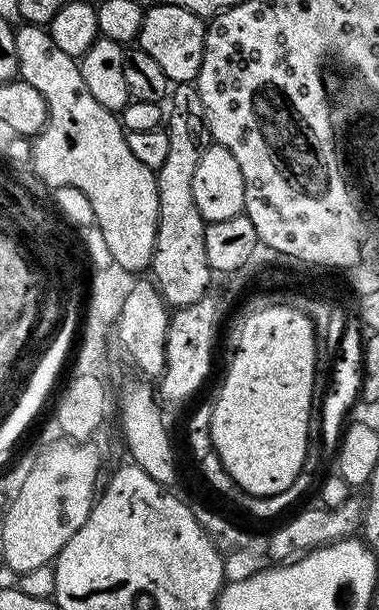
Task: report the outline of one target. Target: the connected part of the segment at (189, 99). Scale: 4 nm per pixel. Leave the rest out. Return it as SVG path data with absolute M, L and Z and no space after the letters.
M177 84L172 87L167 102L167 141L167 161L163 163L163 168L155 172L159 192L159 220L151 278L166 303L170 307L180 308L206 297L208 290L205 289L211 277L205 243L207 223L199 208L195 208L195 196L191 192L195 167L203 152L211 145L207 120L203 116L203 103L199 101L196 85Z

